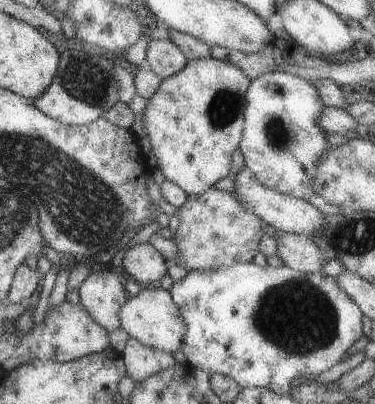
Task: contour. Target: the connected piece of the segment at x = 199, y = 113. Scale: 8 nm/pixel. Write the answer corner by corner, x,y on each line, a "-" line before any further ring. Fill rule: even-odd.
210,57
187,60
178,73
161,80
149,97
140,119
150,143
149,157
164,178
173,181
187,194
196,195
204,193
218,179
228,175
230,154
239,144
243,130
244,92
249,83
249,77
234,64

